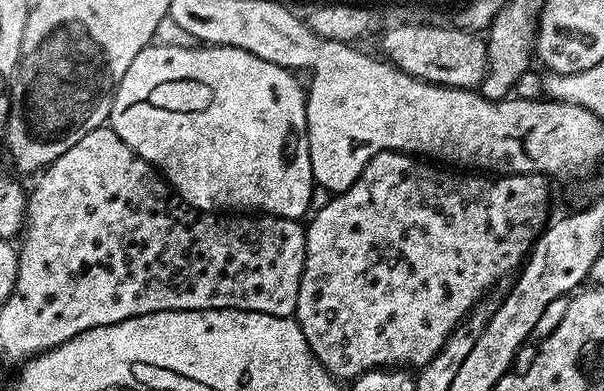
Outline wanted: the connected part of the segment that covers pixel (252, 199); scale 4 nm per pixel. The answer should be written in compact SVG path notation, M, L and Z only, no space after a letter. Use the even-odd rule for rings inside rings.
M148 45L133 57L133 65L121 77L115 90L109 126L111 130L137 152L142 159L151 164L167 180L172 191L182 202L195 207L198 211L216 213L262 213L279 215L282 219L302 220L310 209L310 195L317 186L309 157L309 137L307 136L307 96L304 84L299 84L286 67L278 67L245 49L236 47L217 47L214 45L196 45L191 49L169 48L160 45Z

